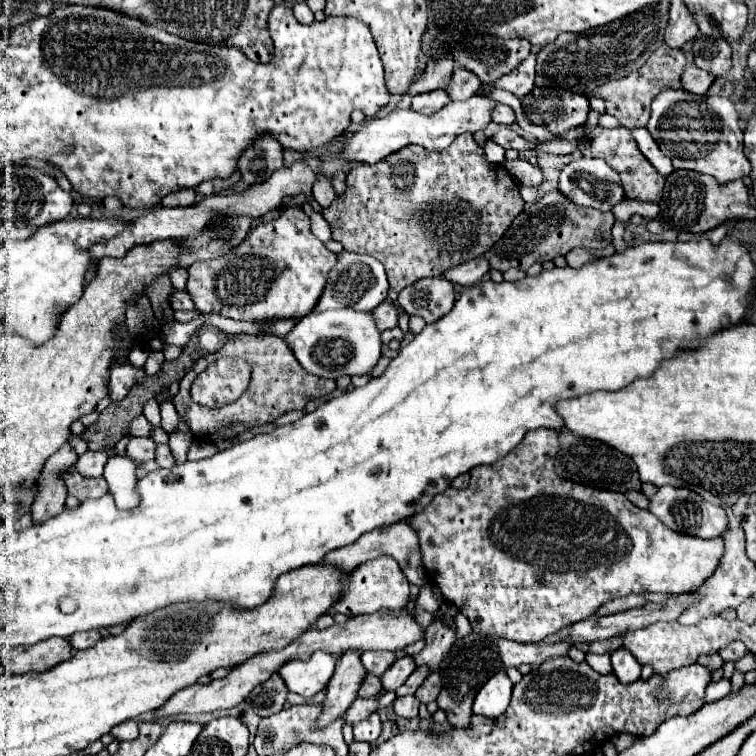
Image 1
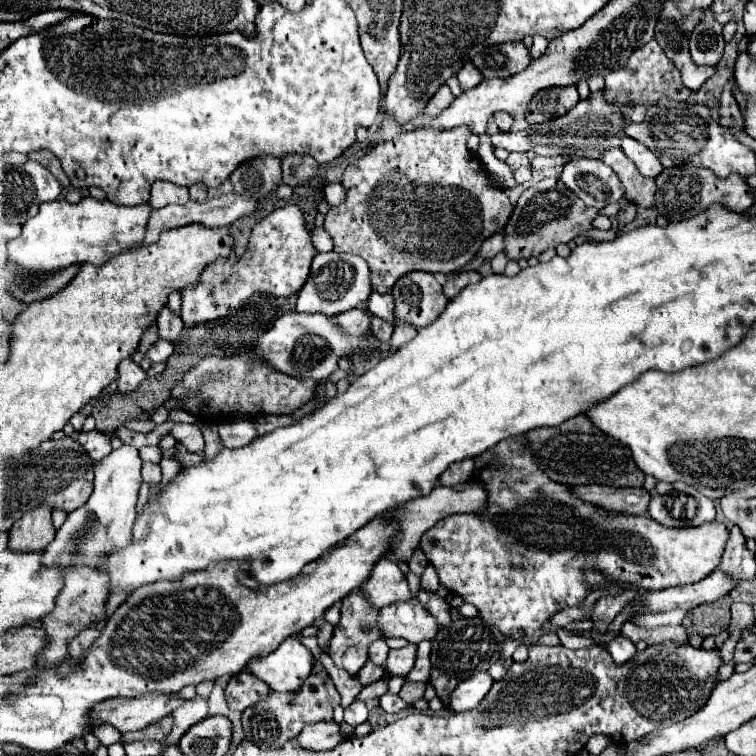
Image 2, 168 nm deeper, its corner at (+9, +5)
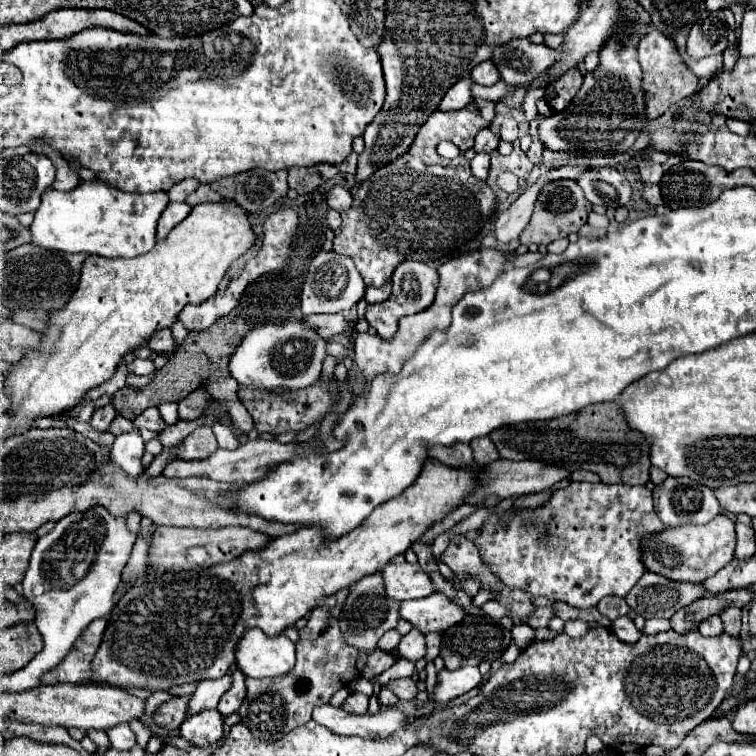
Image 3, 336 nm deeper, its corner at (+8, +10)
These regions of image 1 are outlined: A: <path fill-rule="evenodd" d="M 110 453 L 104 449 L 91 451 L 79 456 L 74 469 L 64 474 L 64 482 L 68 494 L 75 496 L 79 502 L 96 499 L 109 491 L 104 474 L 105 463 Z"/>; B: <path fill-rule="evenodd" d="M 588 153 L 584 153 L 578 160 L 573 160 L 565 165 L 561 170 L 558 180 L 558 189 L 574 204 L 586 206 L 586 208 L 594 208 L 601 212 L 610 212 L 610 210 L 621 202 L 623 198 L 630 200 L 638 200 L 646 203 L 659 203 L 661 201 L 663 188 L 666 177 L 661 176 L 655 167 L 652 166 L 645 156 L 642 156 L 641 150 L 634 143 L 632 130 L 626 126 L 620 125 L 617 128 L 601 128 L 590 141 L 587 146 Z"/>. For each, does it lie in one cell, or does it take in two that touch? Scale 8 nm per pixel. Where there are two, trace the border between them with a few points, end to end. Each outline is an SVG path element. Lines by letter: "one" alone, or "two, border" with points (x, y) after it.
A: two, border (73, 469), (84, 477), (101, 475)
B: two, border (587, 153), (604, 159), (619, 176), (625, 197)

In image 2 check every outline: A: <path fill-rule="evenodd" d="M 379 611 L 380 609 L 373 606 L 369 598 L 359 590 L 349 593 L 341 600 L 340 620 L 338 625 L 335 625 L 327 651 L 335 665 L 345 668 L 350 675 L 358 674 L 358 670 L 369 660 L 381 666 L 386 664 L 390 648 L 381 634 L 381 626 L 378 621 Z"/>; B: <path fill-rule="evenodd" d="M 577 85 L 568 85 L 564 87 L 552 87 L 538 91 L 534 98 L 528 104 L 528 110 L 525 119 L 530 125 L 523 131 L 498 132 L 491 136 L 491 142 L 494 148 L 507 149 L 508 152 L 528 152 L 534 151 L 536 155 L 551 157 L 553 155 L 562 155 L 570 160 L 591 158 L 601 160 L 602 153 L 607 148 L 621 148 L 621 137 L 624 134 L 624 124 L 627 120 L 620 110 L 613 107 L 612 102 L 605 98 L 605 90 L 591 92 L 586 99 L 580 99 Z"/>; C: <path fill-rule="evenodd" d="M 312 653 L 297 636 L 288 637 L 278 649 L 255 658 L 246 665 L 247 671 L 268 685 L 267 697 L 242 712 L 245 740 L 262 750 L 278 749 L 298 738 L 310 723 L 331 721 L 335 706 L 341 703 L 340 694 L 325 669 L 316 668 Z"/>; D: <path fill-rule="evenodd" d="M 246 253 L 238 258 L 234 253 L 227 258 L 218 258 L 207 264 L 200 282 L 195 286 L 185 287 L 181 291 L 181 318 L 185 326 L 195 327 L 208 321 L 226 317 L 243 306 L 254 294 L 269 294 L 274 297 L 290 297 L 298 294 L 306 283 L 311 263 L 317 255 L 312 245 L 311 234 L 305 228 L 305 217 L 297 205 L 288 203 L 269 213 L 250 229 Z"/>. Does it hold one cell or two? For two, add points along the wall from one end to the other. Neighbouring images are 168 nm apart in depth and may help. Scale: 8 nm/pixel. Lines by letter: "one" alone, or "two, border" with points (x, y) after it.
A: two, border (382, 638), (378, 638), (368, 647), (369, 659)
B: two, border (580, 100), (563, 114), (530, 127)
C: two, border (313, 663), (310, 673), (296, 690), (271, 690)
D: one

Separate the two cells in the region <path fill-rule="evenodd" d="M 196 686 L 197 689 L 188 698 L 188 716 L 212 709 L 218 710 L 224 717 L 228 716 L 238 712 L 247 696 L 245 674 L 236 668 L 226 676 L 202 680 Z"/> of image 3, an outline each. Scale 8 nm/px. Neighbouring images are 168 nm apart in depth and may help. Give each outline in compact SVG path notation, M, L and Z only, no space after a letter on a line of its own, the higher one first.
M234 668L230 675L232 678L232 684L229 690L221 696L218 708L216 709L224 717L228 716L228 714L238 712L241 704L245 701L245 697L247 696L245 674L243 674L241 670Z
M230 673L215 680L202 680L197 683L197 689L189 695L187 715L200 714L203 710L217 709L221 696L229 690L232 684Z

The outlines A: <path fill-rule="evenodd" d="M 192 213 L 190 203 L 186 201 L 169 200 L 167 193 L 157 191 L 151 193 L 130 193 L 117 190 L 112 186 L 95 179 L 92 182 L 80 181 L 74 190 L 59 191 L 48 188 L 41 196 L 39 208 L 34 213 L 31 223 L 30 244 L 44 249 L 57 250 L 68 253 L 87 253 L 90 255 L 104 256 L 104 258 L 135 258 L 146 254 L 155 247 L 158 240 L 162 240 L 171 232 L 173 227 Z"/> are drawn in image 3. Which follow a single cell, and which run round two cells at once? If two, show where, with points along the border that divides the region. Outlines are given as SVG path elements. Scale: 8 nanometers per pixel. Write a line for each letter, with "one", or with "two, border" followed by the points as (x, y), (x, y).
A: two, border (170, 201), (156, 221), (156, 240)

